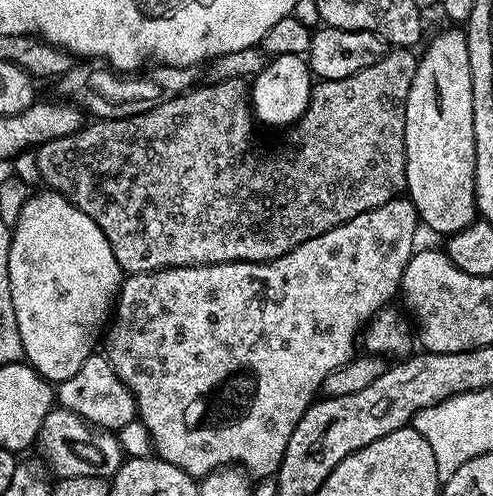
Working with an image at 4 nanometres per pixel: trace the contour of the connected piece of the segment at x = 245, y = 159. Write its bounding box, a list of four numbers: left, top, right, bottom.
[35,48,417,275]

